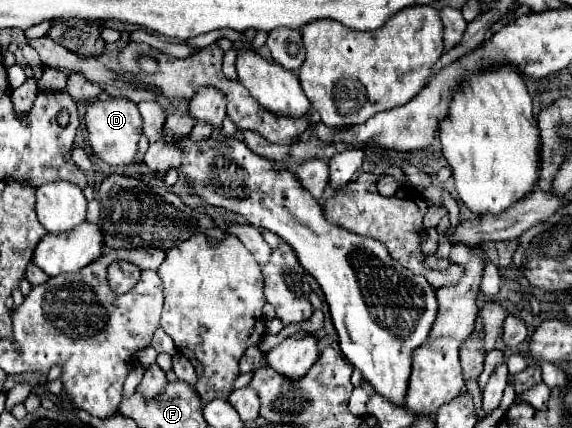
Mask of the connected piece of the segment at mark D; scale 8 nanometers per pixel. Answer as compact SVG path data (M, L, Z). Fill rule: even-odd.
M110 96L106 100L96 100L86 104L86 130L88 144L94 154L110 166L132 166L134 154L138 152L138 136L142 134L142 118L138 106L128 98Z

